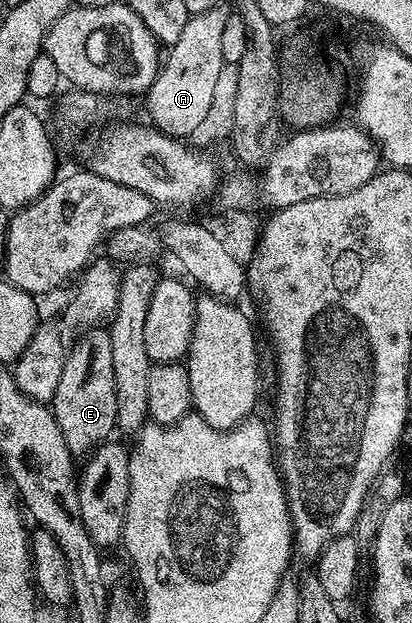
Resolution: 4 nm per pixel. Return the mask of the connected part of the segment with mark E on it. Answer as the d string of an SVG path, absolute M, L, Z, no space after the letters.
M100 326L84 331L67 355L65 370L61 370L61 382L57 382L57 394L49 405L65 434L65 446L72 456L86 458L108 439L117 425L117 394L113 386L113 350L109 346L110 331Z

